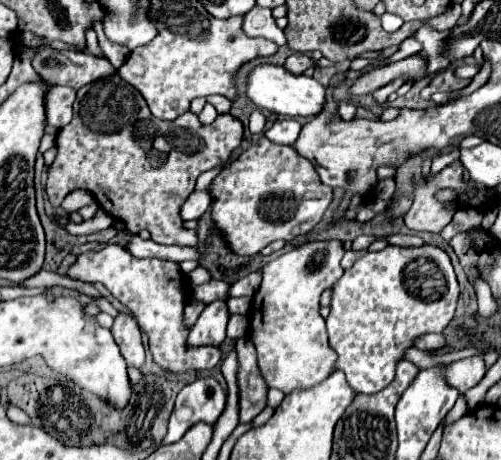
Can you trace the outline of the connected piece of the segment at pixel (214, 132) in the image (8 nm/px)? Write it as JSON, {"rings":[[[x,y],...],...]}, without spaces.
{"rings":[[[118,74],[108,76],[108,80],[98,80],[78,90],[78,96],[74,100],[74,118],[70,124],[60,128],[56,136],[58,154],[48,172],[46,194],[50,198],[50,204],[58,208],[72,190],[90,190],[96,196],[98,206],[110,216],[118,220],[122,218],[130,232],[136,234],[140,230],[148,230],[152,234],[152,240],[160,244],[196,246],[198,230],[184,228],[180,208],[194,191],[198,176],[216,166],[224,166],[230,160],[230,154],[240,146],[242,136],[244,126],[232,114],[218,114],[218,118],[208,126],[202,124],[198,114],[190,110],[172,122],[158,120],[150,114],[146,100],[136,88],[128,86]]]}

